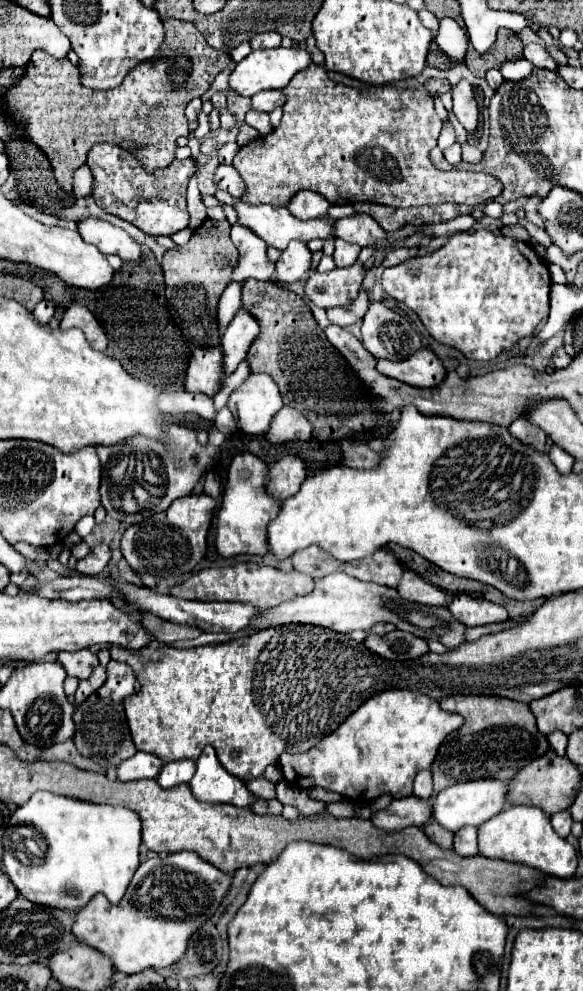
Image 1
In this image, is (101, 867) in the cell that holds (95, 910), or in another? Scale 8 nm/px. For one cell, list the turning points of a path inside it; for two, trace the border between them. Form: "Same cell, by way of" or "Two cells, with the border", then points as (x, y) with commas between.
Two cells, with the border (74, 911), (84, 908), (95, 894), (100, 893), (103, 893), (111, 904), (118, 904), (123, 899), (142, 859)

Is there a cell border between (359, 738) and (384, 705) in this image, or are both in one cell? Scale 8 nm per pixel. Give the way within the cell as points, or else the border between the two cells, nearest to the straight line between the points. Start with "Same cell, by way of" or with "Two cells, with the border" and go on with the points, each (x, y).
Same cell, by way of (364, 731)

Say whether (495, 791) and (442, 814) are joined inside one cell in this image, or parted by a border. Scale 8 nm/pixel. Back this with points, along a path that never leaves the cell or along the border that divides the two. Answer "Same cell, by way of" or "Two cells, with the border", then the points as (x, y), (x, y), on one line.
Same cell, by way of (468, 804)

